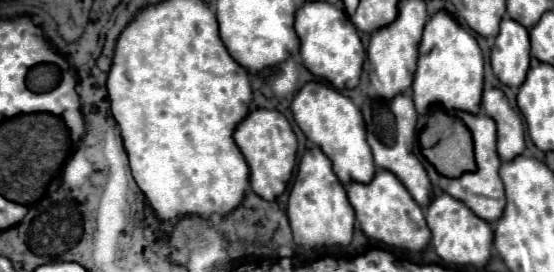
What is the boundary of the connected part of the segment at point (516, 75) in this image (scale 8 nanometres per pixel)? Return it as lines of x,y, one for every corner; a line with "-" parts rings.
503,16
501,30
491,48
491,68
507,86
519,86
529,70
529,32
519,22

